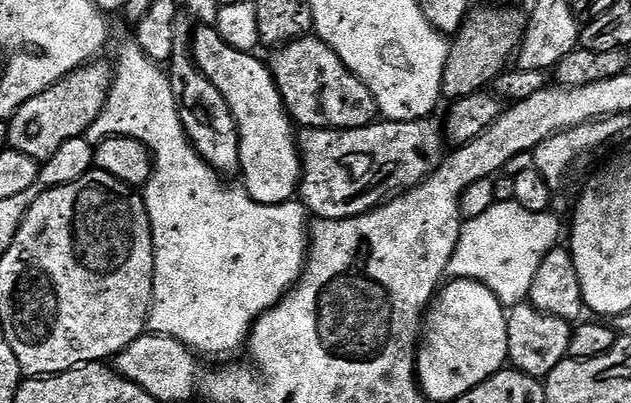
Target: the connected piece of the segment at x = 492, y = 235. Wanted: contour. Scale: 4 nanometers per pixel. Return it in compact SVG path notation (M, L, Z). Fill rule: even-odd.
M511 201L495 203L481 218L464 223L457 250L447 267L447 276L457 280L476 280L485 285L504 306L524 303L531 295L537 266L545 254L560 243L559 220L550 211L534 212Z

